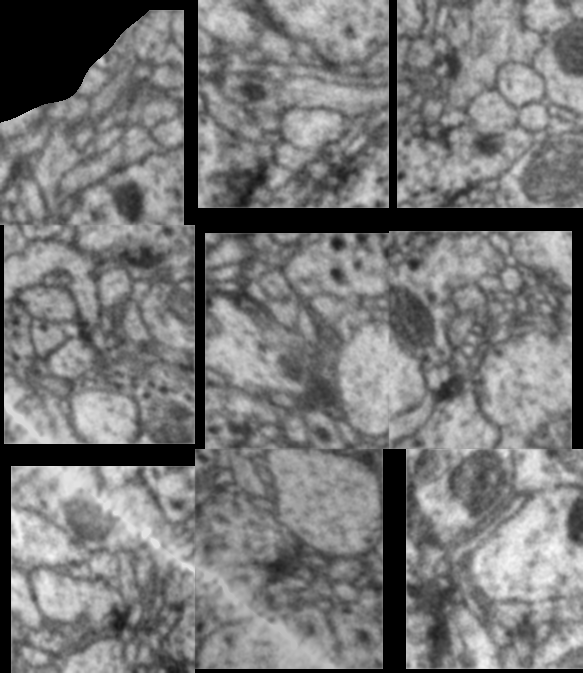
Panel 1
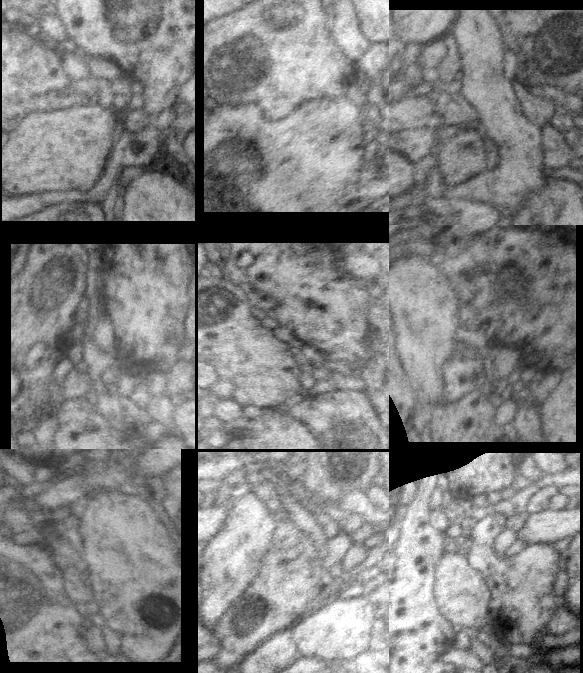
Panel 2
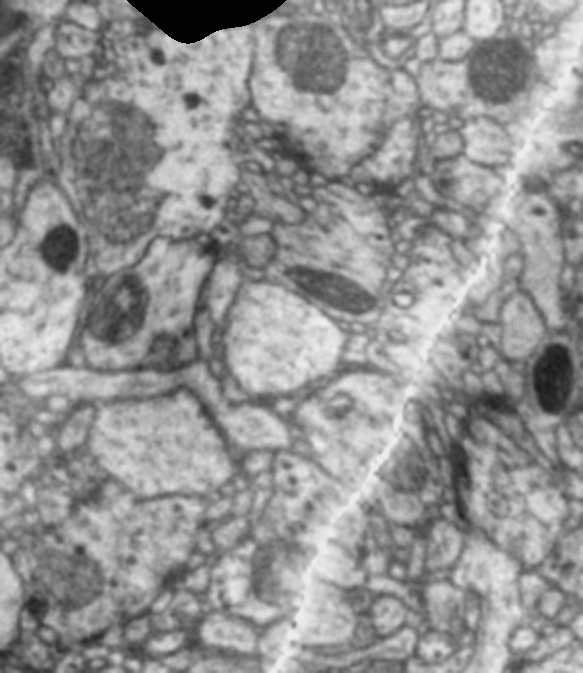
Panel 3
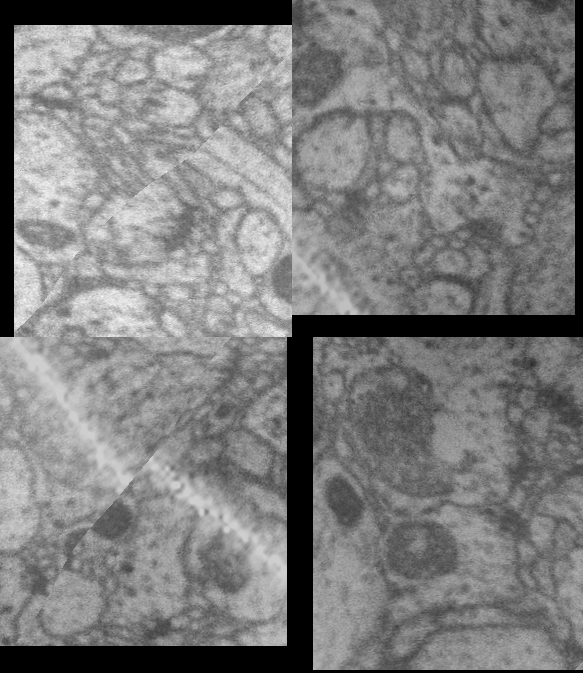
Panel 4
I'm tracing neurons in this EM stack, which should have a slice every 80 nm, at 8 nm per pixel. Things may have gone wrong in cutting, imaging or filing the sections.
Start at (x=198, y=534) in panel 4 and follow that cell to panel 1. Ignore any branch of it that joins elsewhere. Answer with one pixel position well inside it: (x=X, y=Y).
(x=36, y=540)

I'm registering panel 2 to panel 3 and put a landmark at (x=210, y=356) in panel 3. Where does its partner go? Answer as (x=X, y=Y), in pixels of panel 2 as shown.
(x=111, y=207)

